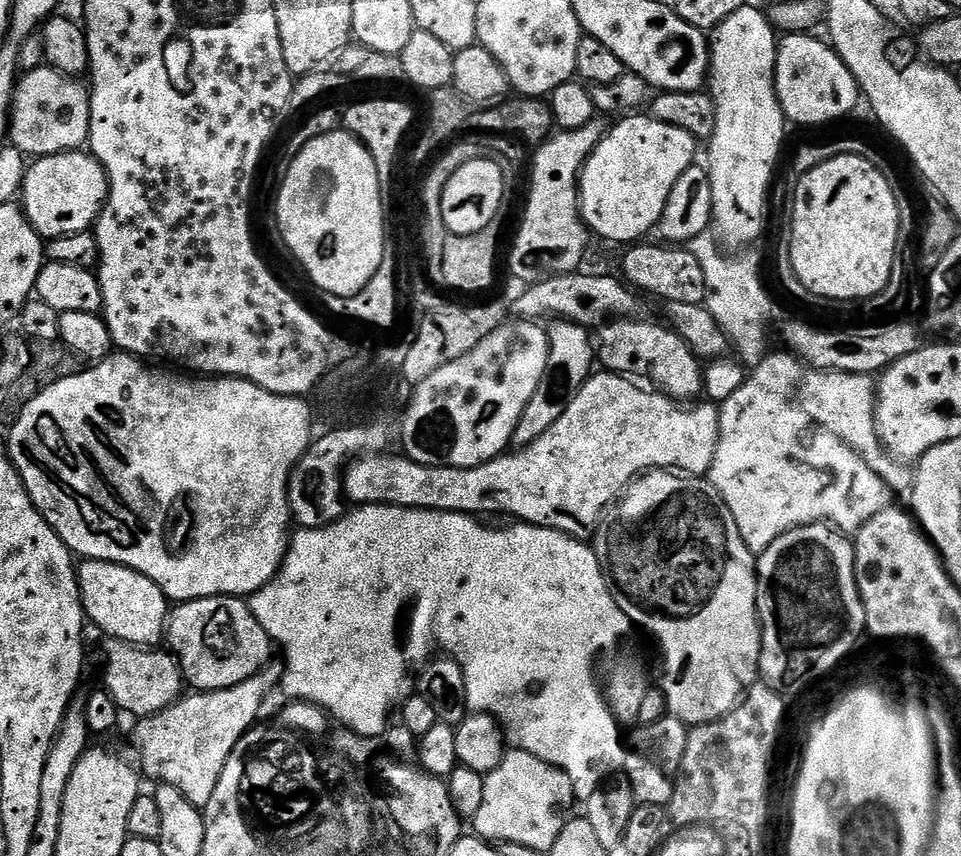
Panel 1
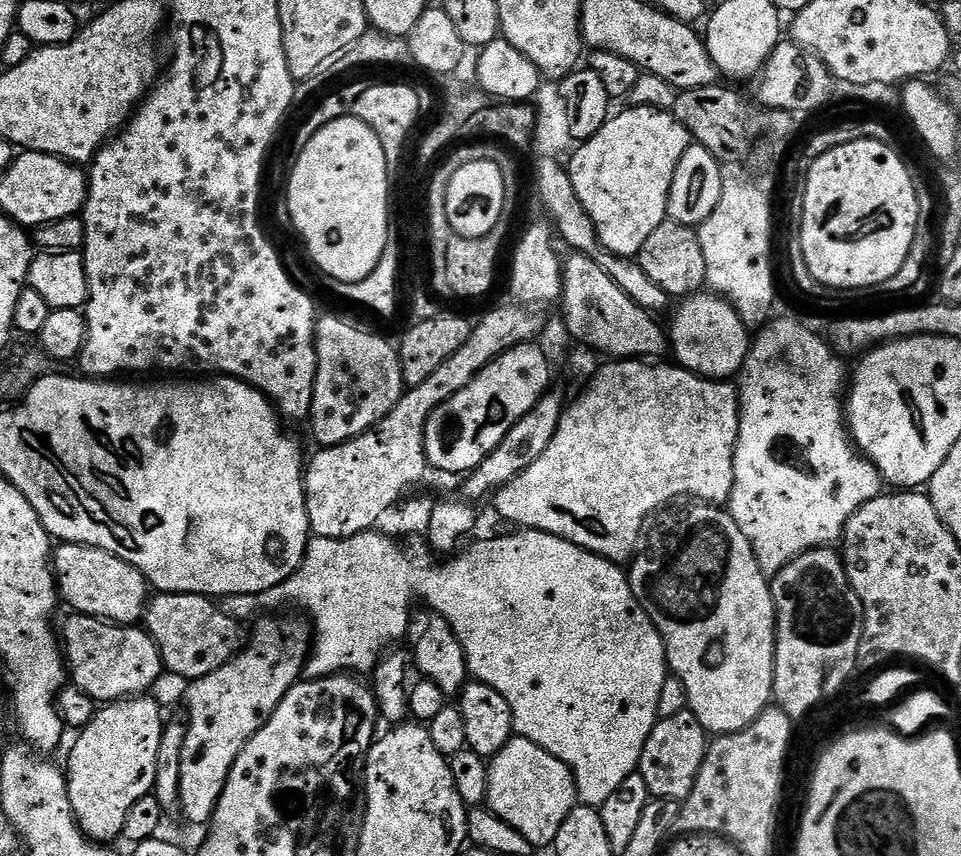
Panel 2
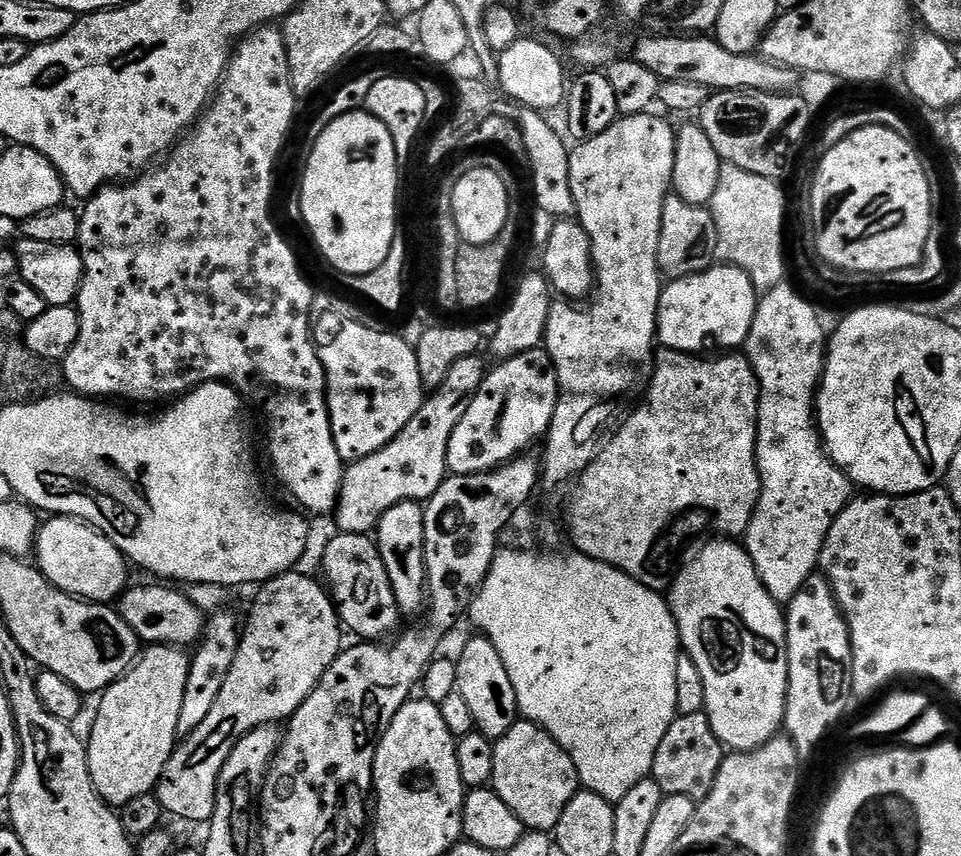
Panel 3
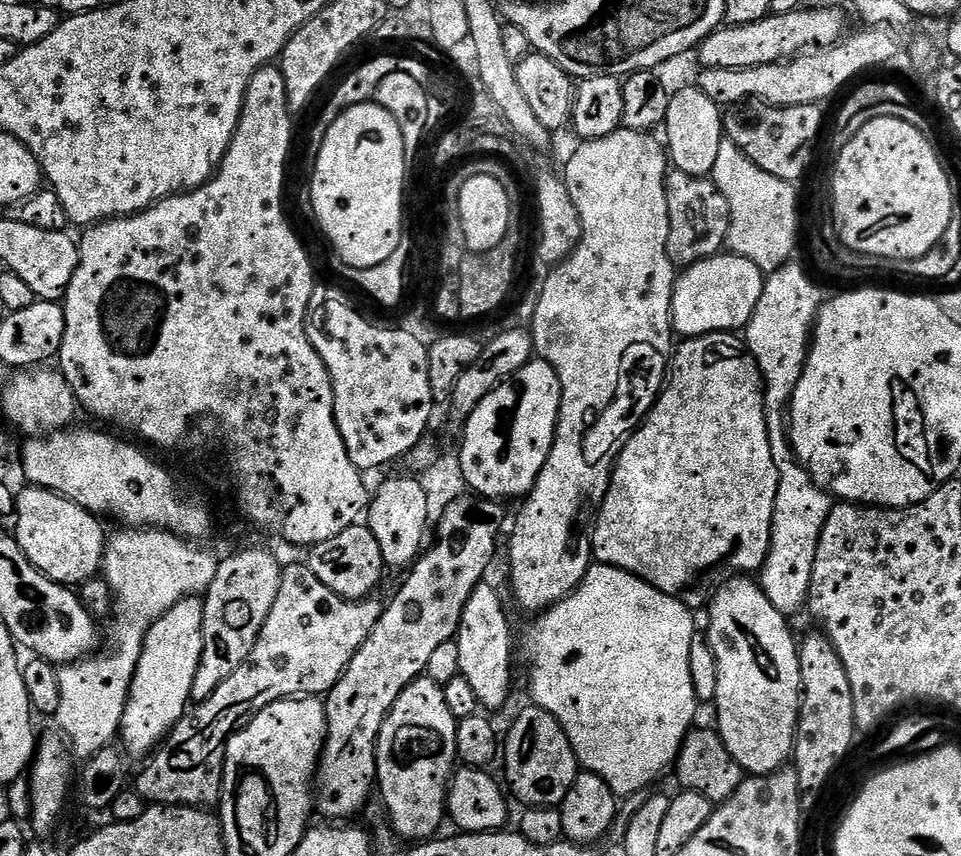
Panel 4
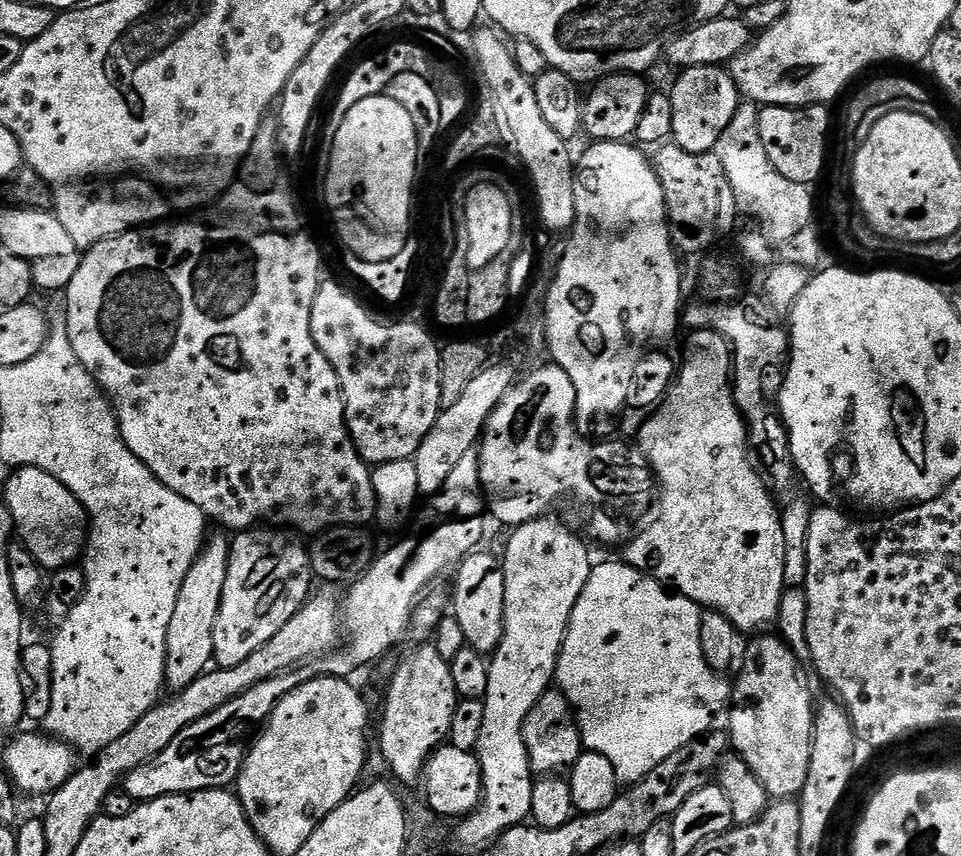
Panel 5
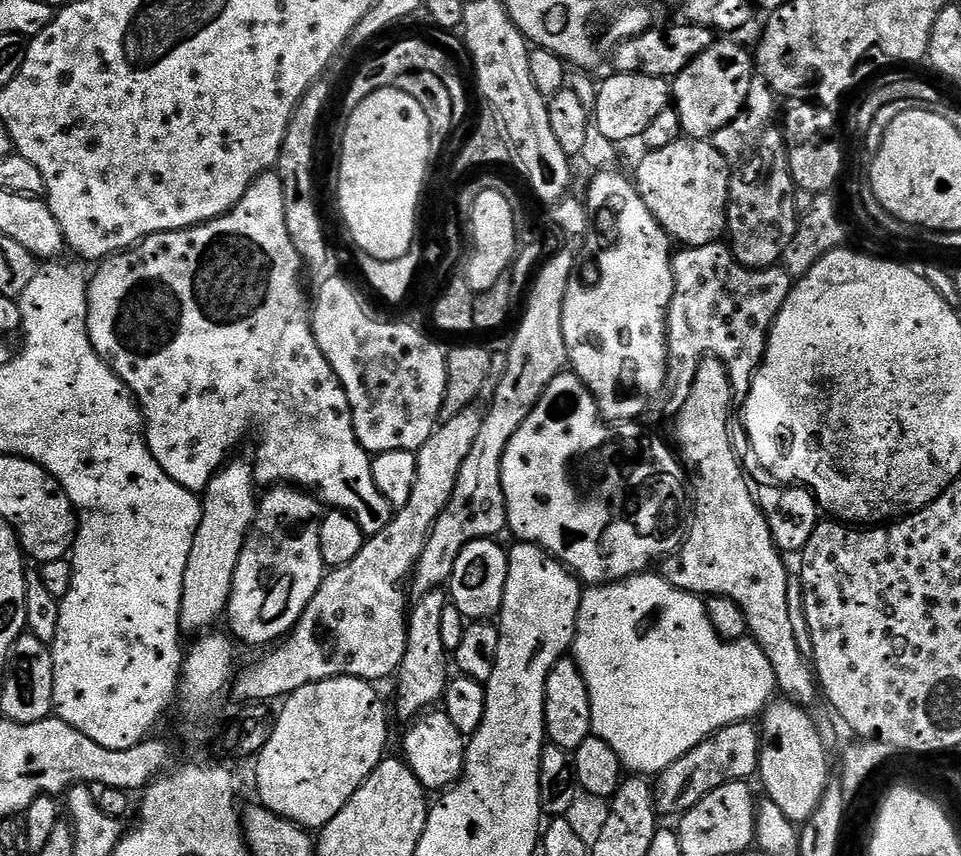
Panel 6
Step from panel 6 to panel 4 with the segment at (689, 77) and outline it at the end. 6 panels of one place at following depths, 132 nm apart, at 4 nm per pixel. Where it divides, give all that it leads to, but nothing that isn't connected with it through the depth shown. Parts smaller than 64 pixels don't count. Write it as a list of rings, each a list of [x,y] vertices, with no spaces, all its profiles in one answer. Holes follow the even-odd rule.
[[[688,86],[681,92],[673,91],[670,110],[666,110],[662,128],[663,131],[668,131],[666,152],[670,157],[671,167],[691,176],[711,177],[714,161],[718,159],[718,146],[726,138],[721,105],[706,98],[706,94],[702,94],[695,86]]]

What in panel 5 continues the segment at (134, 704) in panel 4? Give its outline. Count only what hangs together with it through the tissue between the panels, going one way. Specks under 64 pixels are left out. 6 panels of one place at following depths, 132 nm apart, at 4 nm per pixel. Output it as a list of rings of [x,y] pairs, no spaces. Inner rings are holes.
[[[209,535],[200,549],[194,566],[190,566],[190,574],[186,574],[186,582],[182,582],[182,590],[178,590],[178,602],[174,610],[171,629],[170,668],[180,678],[191,678],[209,663],[208,655],[213,655],[217,618],[220,616],[222,586],[228,573],[230,550],[229,537]]]

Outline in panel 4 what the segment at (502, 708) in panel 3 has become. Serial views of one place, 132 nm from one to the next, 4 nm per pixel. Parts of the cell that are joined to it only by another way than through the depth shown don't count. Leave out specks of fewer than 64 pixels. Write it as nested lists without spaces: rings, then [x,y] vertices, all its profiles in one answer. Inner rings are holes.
[[[479,584],[474,594],[470,594],[462,610],[462,622],[455,638],[460,675],[470,682],[474,698],[478,698],[484,710],[502,707],[512,688],[512,628],[508,625],[504,604],[490,584]]]

